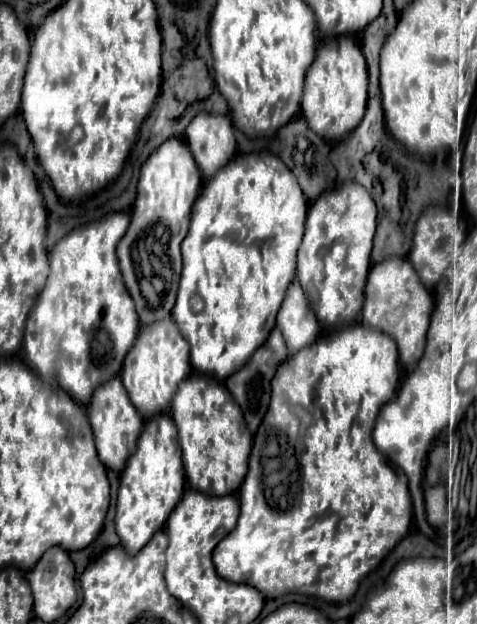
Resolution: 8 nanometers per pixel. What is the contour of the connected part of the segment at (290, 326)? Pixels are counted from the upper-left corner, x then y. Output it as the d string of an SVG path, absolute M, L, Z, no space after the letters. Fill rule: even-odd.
M296 279L286 291L276 325L286 339L290 355L308 347L320 335L318 319L314 319L314 311L310 311L310 303L306 303L306 295L302 295L302 287L298 287Z

